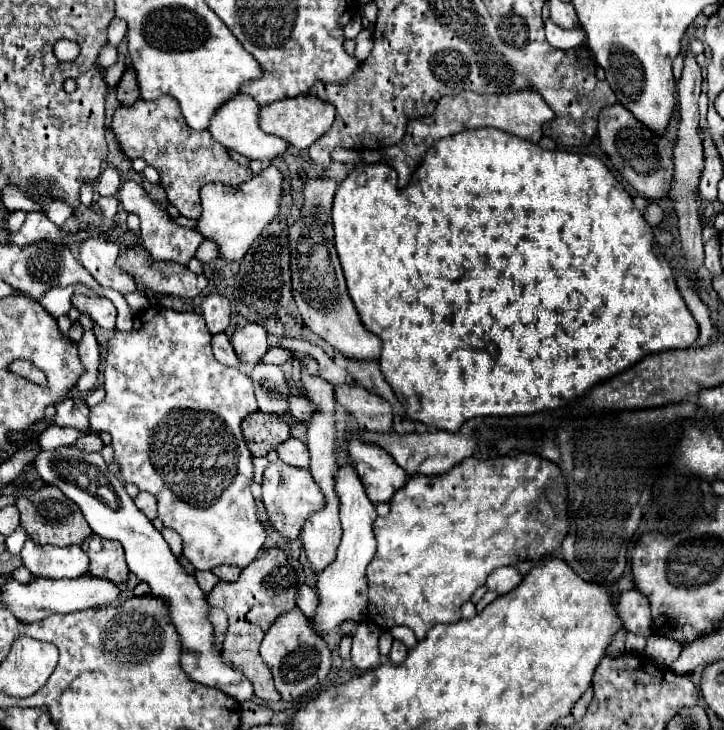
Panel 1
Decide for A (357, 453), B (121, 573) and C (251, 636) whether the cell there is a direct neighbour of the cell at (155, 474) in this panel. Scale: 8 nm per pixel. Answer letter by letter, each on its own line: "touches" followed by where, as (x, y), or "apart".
A: apart
B: apart
C: touches (251, 561)

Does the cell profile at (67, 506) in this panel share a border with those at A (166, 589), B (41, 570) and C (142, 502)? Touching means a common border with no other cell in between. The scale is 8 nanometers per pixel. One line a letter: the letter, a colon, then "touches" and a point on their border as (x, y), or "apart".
A: touches (73, 502)
B: touches (52, 545)
C: apart

